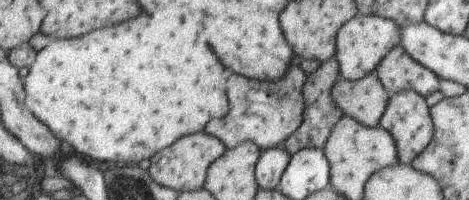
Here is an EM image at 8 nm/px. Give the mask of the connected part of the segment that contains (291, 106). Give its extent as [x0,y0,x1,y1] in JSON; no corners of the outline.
[205,57,309,150]

